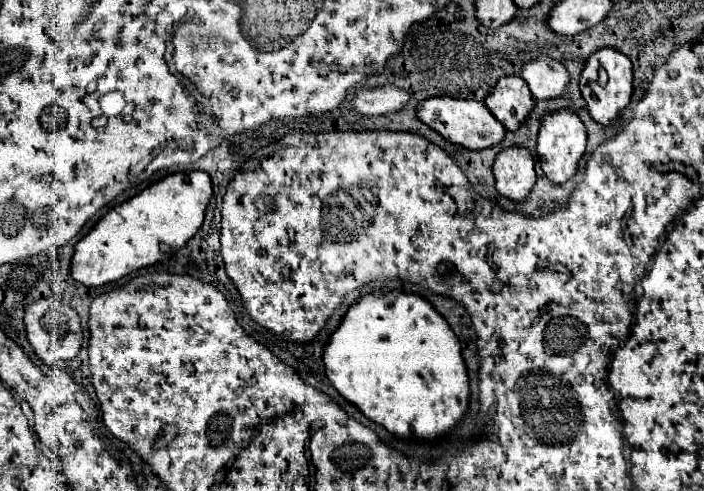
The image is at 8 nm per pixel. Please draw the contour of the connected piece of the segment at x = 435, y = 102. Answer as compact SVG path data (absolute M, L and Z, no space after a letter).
M448 96L426 98L426 102L422 102L416 108L416 116L426 126L430 126L438 134L442 134L446 140L460 144L464 148L470 148L470 150L482 150L486 146L494 146L494 144L502 142L502 138L504 138L502 124L490 114L490 110L484 104L478 104L474 100L456 100L456 98L448 98Z

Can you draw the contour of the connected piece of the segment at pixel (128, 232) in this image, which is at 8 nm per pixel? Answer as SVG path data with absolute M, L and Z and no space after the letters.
M202 170L186 174L178 172L154 182L138 196L112 208L76 244L76 252L72 256L72 278L88 288L96 288L164 260L162 254L180 250L198 232L210 198L212 182Z

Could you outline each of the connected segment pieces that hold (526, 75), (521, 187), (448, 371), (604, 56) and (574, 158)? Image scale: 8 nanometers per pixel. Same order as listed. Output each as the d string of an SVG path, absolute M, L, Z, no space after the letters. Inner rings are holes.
M538 56L526 62L520 70L520 76L528 84L536 100L558 98L564 94L566 84L568 84L566 68L548 56Z
M526 146L502 148L492 170L496 178L496 190L510 200L524 200L536 182L534 158Z
M374 290L360 296L328 338L322 362L328 380L348 402L356 404L370 420L400 438L410 438L412 430L420 430L432 440L434 436L448 432L468 410L470 388L460 342L432 304L416 294Z
M600 48L594 54L590 54L590 58L586 58L584 70L580 74L580 92L588 104L592 118L604 126L612 124L616 120L616 116L620 114L620 110L626 108L630 102L630 94L632 94L632 62L630 62L630 58L620 54L614 48ZM600 66L608 72L608 84L606 86L598 84L598 68Z
M558 108L542 116L538 140L536 140L536 154L540 168L552 182L562 184L566 182L566 178L572 178L576 174L578 160L582 158L584 150L586 150L586 128L574 110Z

